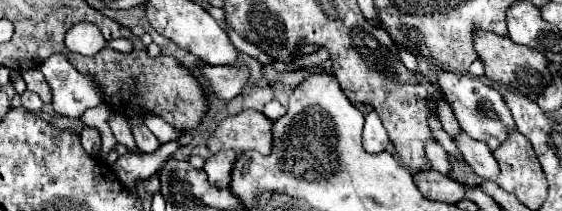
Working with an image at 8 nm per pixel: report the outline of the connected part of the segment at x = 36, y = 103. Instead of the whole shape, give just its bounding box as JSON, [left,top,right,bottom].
[21,91,43,111]

